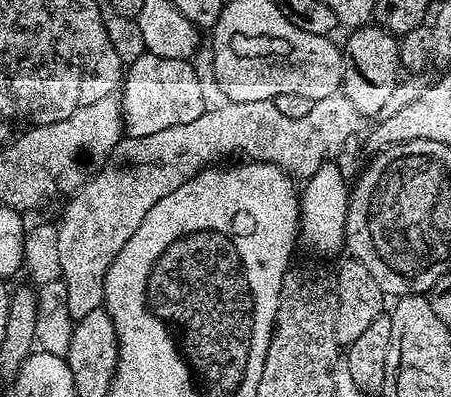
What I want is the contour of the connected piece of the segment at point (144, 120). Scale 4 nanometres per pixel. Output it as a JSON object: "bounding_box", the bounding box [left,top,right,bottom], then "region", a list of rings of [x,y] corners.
{"bounding_box":[120,52,206,139],"region":[[[149,52],[127,65],[120,109],[124,111],[125,133],[131,139],[158,134],[158,130],[170,130],[170,126],[186,126],[186,122],[202,118],[206,111],[204,84],[192,66],[187,60],[158,58],[158,54]]]}

